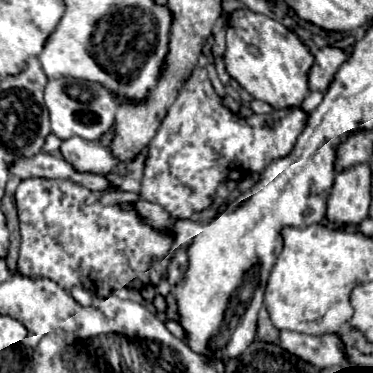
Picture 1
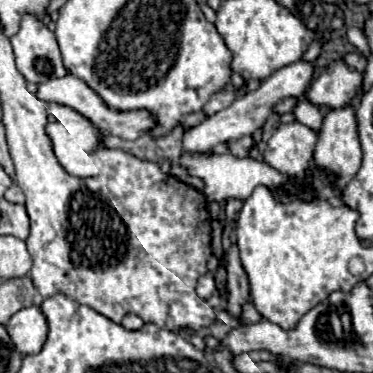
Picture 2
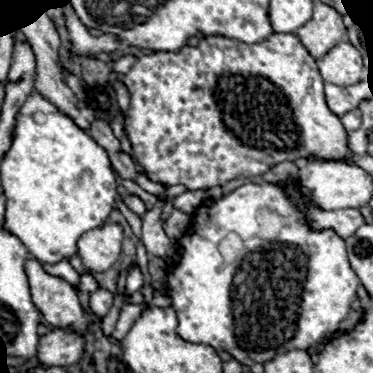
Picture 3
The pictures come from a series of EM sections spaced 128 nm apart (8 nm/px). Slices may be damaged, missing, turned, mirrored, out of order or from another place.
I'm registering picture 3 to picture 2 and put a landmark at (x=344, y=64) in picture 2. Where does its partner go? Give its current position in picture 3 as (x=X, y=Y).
(x=73, y=353)

